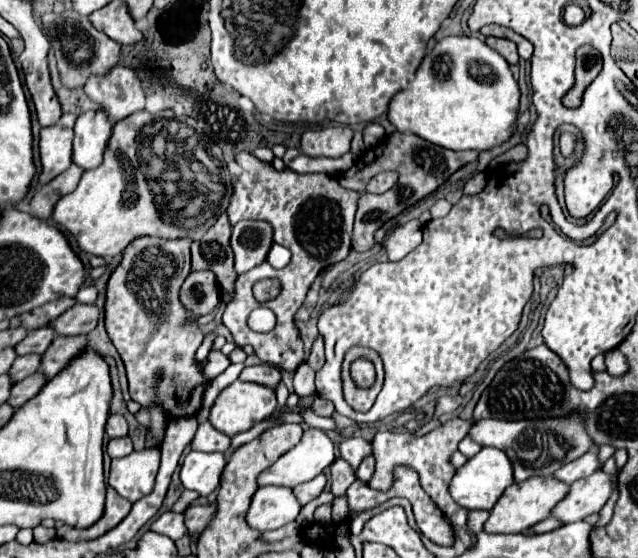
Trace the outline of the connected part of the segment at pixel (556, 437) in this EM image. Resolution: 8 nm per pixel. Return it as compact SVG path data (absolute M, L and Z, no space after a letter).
M567 416L563 420L479 420L469 430L471 440L481 446L493 446L503 450L515 470L515 482L523 482L531 476L549 476L561 464L573 462L575 458L583 456L593 442L585 432L585 424L581 424L581 416Z

